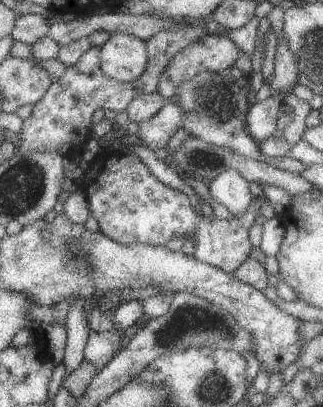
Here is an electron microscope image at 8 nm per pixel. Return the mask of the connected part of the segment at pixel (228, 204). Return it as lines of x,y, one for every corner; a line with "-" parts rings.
226,169
208,183
210,193
234,217
244,214
254,200
249,183
234,169

